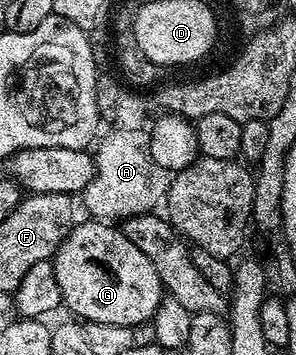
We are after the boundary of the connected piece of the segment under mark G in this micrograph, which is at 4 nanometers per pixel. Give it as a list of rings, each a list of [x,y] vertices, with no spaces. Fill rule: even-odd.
[[[96,218],[85,221],[85,224],[73,223],[67,229],[51,259],[63,307],[68,307],[73,317],[84,322],[110,322],[114,326],[131,329],[135,329],[136,324],[147,325],[166,295],[164,284],[158,278],[158,270],[154,270],[154,262],[150,262],[150,258],[146,258],[146,254],[142,254],[142,250],[138,250],[138,246],[134,246],[134,242],[130,242],[119,227]]]

